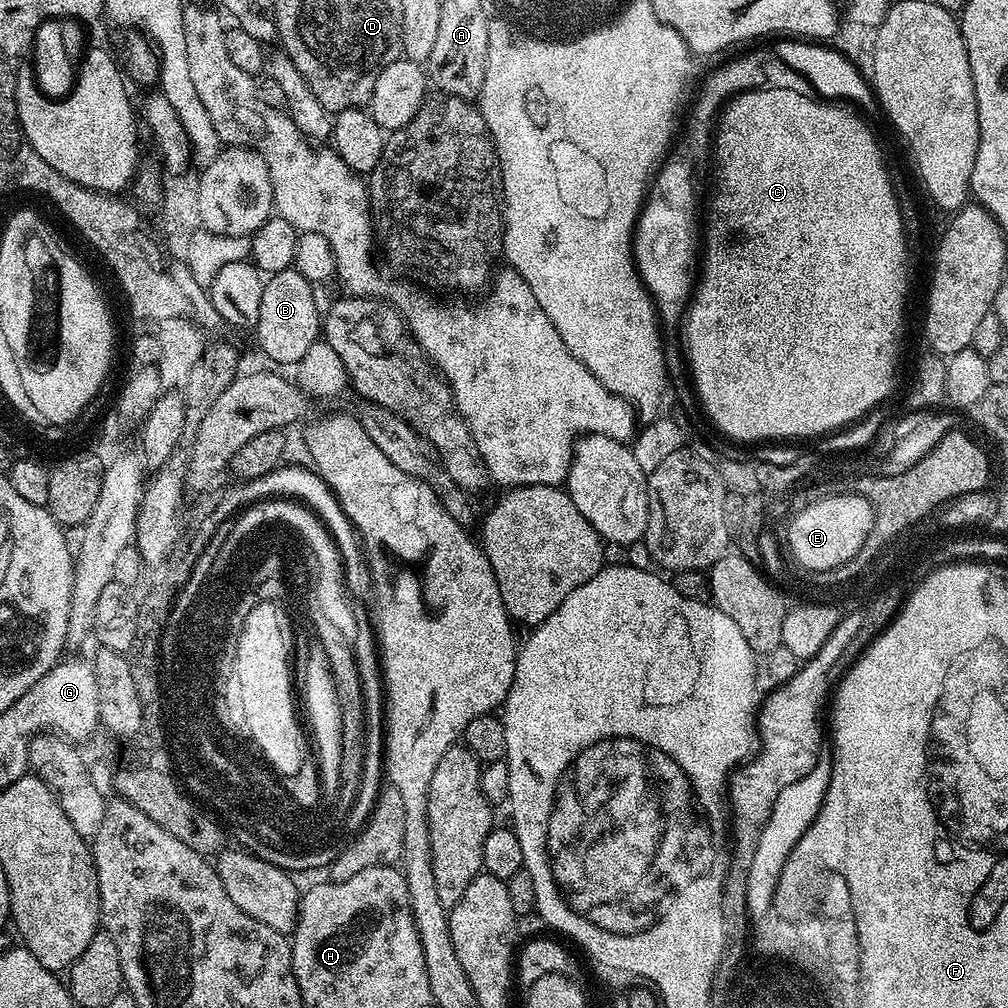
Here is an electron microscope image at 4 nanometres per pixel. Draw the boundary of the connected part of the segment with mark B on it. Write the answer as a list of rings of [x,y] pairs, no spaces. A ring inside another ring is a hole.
[[[288,267],[280,273],[269,275],[264,282],[262,290],[262,306],[258,310],[258,322],[254,329],[256,335],[255,342],[258,348],[273,360],[276,366],[291,366],[298,363],[306,350],[310,349],[316,341],[322,336],[322,312],[316,309],[316,296],[314,293],[314,285],[306,278],[302,278],[302,274],[298,274],[295,267]]]

